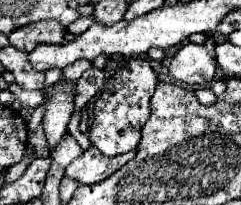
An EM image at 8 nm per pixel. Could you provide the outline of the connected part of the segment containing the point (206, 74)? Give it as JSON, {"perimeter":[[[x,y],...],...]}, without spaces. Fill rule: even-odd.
{"perimeter":[[[208,36],[204,44],[184,44],[178,54],[172,58],[170,76],[176,82],[194,84],[194,86],[210,86],[216,76],[216,54],[214,54],[216,38]]]}

